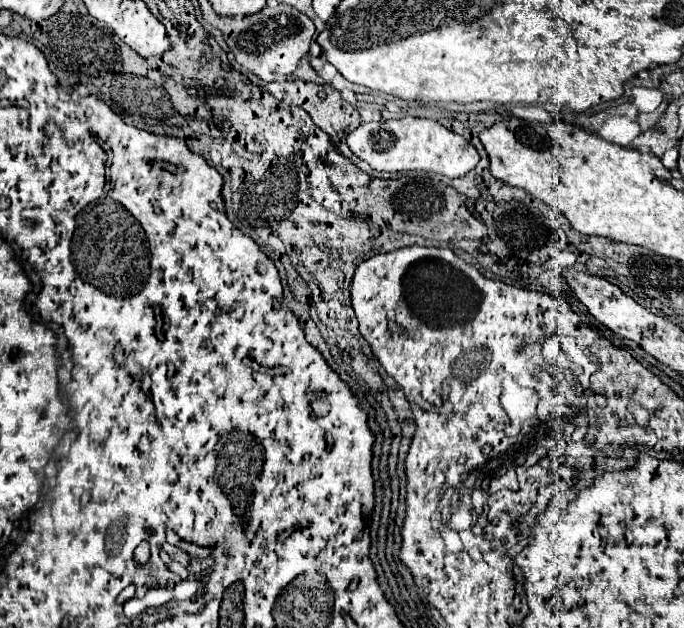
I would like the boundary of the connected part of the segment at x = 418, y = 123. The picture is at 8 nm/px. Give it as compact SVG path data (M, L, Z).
M404 117L390 121L362 123L356 131L346 137L352 153L366 161L376 171L430 171L446 177L462 177L480 161L478 151L462 137L446 131L438 121Z

